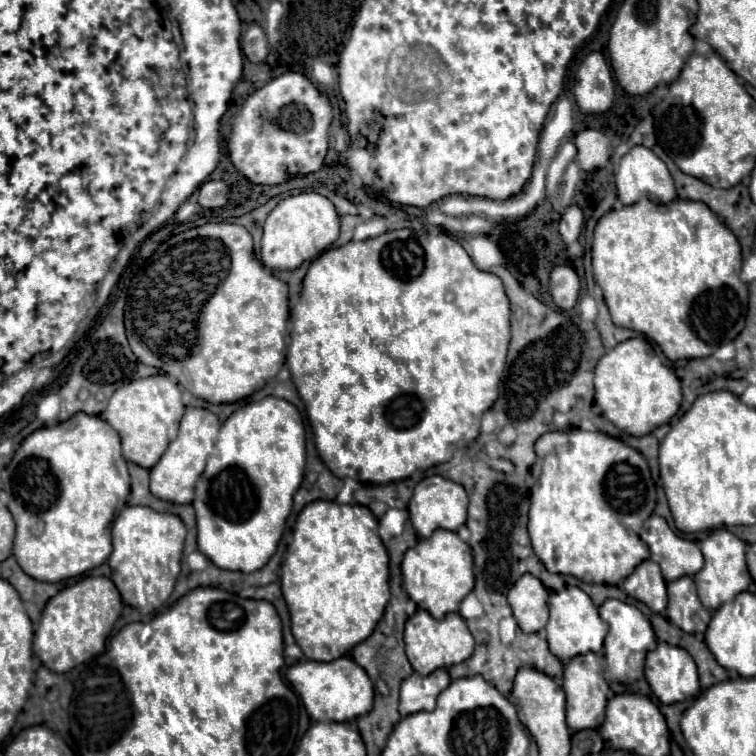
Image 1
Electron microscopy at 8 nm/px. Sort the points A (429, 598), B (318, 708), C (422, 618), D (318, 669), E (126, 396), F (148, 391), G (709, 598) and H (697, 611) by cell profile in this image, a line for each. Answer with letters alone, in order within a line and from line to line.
A
B D
C
E F
G
H

